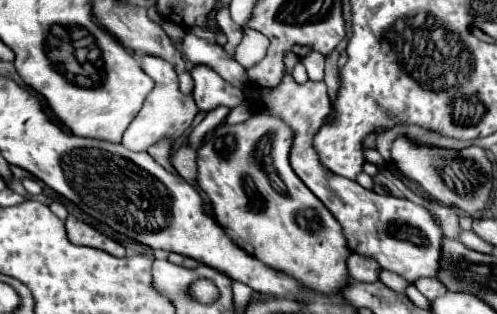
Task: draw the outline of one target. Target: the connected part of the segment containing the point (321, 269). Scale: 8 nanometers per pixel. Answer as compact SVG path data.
M254 113L244 123L218 127L198 149L198 185L212 203L214 219L240 249L252 253L252 257L258 257L264 265L294 277L312 291L334 293L350 281L346 271L346 257L350 255L350 249L340 223L292 171L288 163L292 135L294 133L282 119L268 113Z

